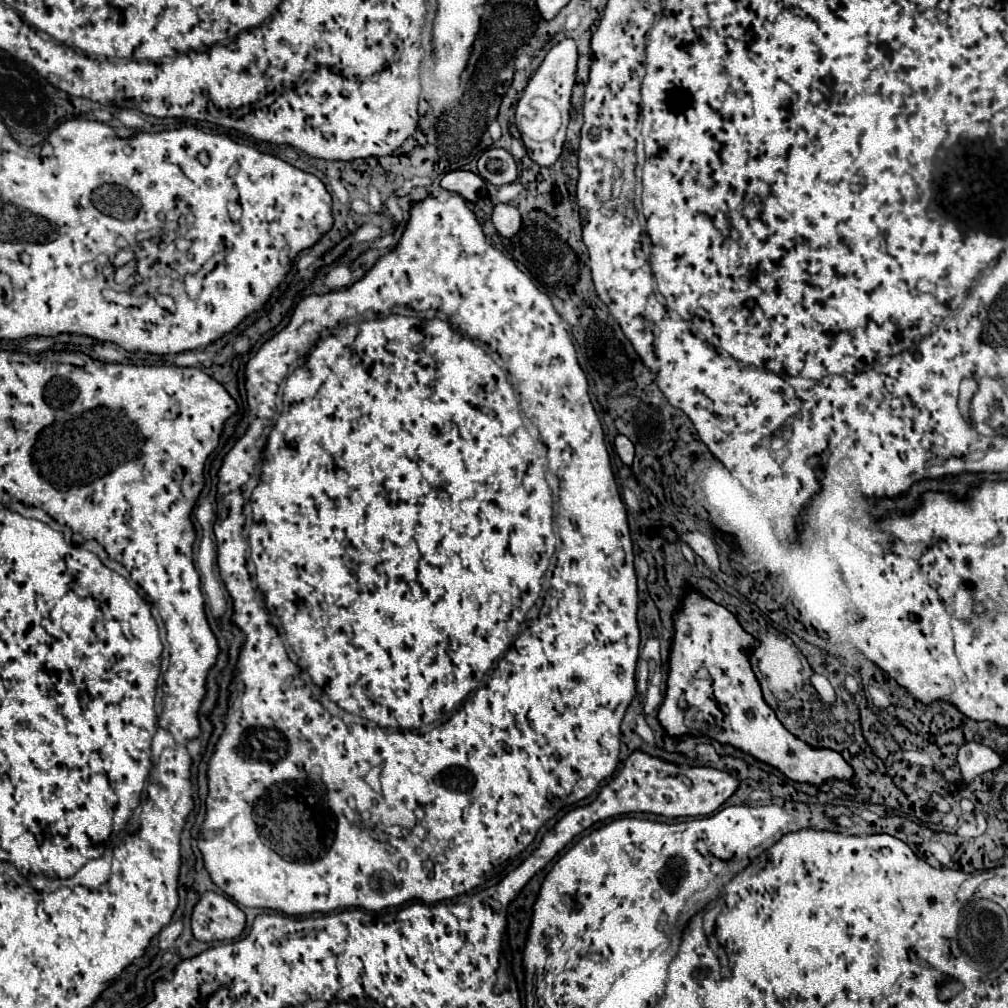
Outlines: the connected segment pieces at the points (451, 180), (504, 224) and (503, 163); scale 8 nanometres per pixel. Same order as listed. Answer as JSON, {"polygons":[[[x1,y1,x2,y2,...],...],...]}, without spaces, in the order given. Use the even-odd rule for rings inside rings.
{"polygons":[[[451,171,441,179,441,187,451,193,459,193,467,201,475,203,479,199,481,189,485,187,485,181,469,171]],[[495,205,493,225,501,237,513,237,521,229,521,213,513,205]],[[487,149,477,161,479,175,495,186,513,183,517,179,517,163,511,153,505,149],[487,161,497,167,497,173,489,172,486,168]]]}

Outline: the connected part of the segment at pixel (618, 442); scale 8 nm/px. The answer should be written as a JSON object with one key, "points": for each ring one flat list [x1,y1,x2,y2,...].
{"points":[[619,435,619,437,615,439,615,449,617,449,621,461,623,461,625,465,631,465,631,461,633,461,633,443,631,443,625,435]]}

